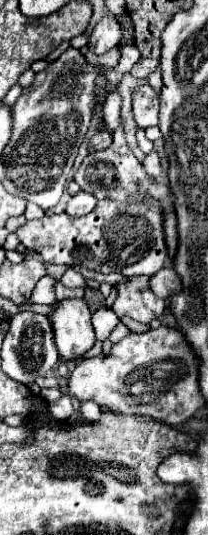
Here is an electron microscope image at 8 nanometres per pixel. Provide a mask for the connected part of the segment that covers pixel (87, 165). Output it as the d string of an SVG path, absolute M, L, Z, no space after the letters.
M118 129L114 133L114 141L110 147L102 149L102 151L94 151L90 153L82 165L78 167L78 171L74 173L74 181L82 187L82 191L90 191L94 193L98 199L114 199L114 201L126 201L126 203L132 203L132 201L138 201L144 193L148 193L150 197L158 199L164 207L164 215L166 215L166 221L164 221L164 231L166 231L166 245L168 245L168 253L174 255L176 253L176 247L178 247L178 231L176 231L176 219L174 219L174 197L170 193L168 187L158 187L152 177L148 177L142 169L142 163L134 157L134 153L130 153L128 145L126 145L126 139L124 139L124 133Z

